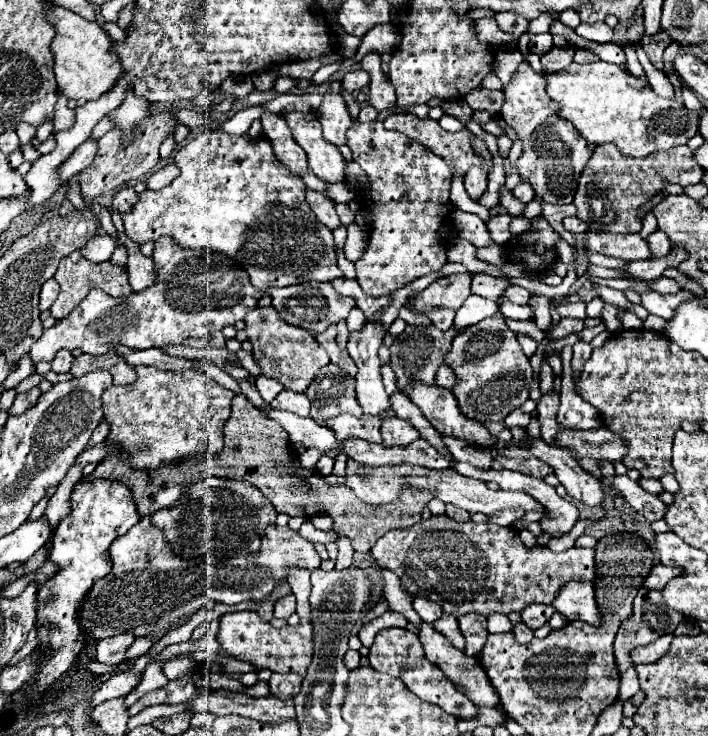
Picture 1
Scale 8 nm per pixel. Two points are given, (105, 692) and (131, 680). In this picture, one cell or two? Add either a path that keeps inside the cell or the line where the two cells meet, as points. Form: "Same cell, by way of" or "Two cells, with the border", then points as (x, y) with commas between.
Same cell, by way of (116, 683)

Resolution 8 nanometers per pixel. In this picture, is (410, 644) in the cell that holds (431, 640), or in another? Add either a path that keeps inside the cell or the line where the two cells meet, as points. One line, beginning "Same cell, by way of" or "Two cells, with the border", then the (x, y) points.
Two cells, with the border (418, 634), (426, 658), (432, 664), (435, 664), (446, 675), (446, 678), (475, 704), (475, 707)

